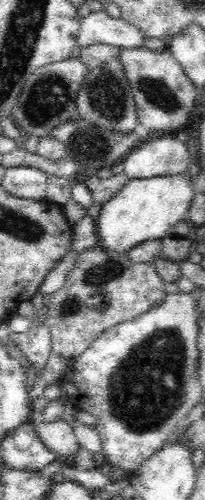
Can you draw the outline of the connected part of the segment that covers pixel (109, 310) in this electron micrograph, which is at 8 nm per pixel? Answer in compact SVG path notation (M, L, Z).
M98 247L83 251L76 259L76 265L68 273L64 286L52 294L50 305L42 313L42 321L51 335L51 355L59 355L68 361L77 359L97 337L110 327L123 321L136 319L139 315L152 311L152 308L162 303L168 295L165 285L166 283L158 276L152 262L134 263L122 253L104 251Z

